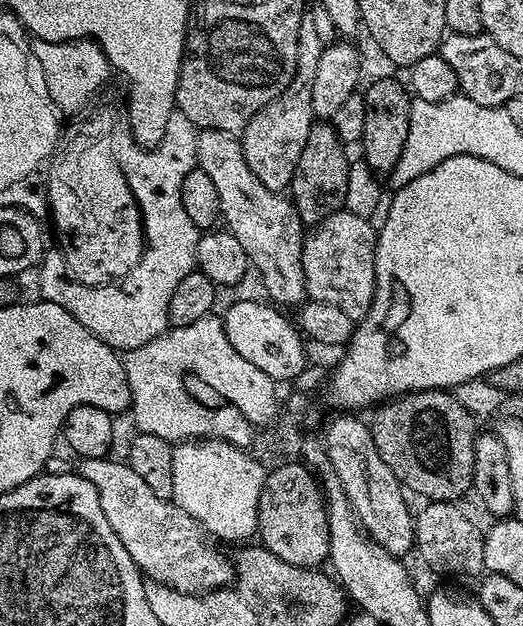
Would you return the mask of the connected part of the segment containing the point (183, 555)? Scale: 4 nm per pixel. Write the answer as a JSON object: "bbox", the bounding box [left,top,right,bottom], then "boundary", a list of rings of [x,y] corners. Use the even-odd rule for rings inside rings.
{"bbox":[78,456,235,595],"boundary":[[[110,456],[97,459],[82,459],[78,462],[79,476],[89,479],[97,487],[101,499],[101,511],[113,527],[113,535],[121,539],[121,547],[129,551],[133,563],[144,578],[167,585],[182,593],[202,595],[230,586],[235,579],[235,566],[230,556],[226,557],[220,546],[199,526],[192,517],[172,500],[166,501],[157,495],[133,471],[126,460],[111,461]]]}

